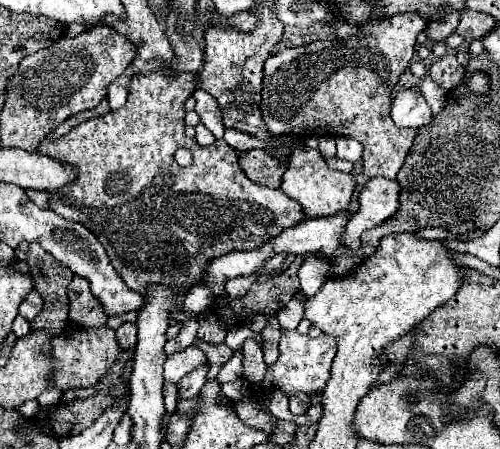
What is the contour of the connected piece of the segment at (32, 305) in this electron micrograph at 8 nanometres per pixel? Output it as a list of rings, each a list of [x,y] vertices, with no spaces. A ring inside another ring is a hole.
[[[33,288],[27,296],[25,296],[25,302],[21,302],[19,306],[19,316],[23,316],[25,320],[33,320],[43,308],[43,298],[41,294]]]

